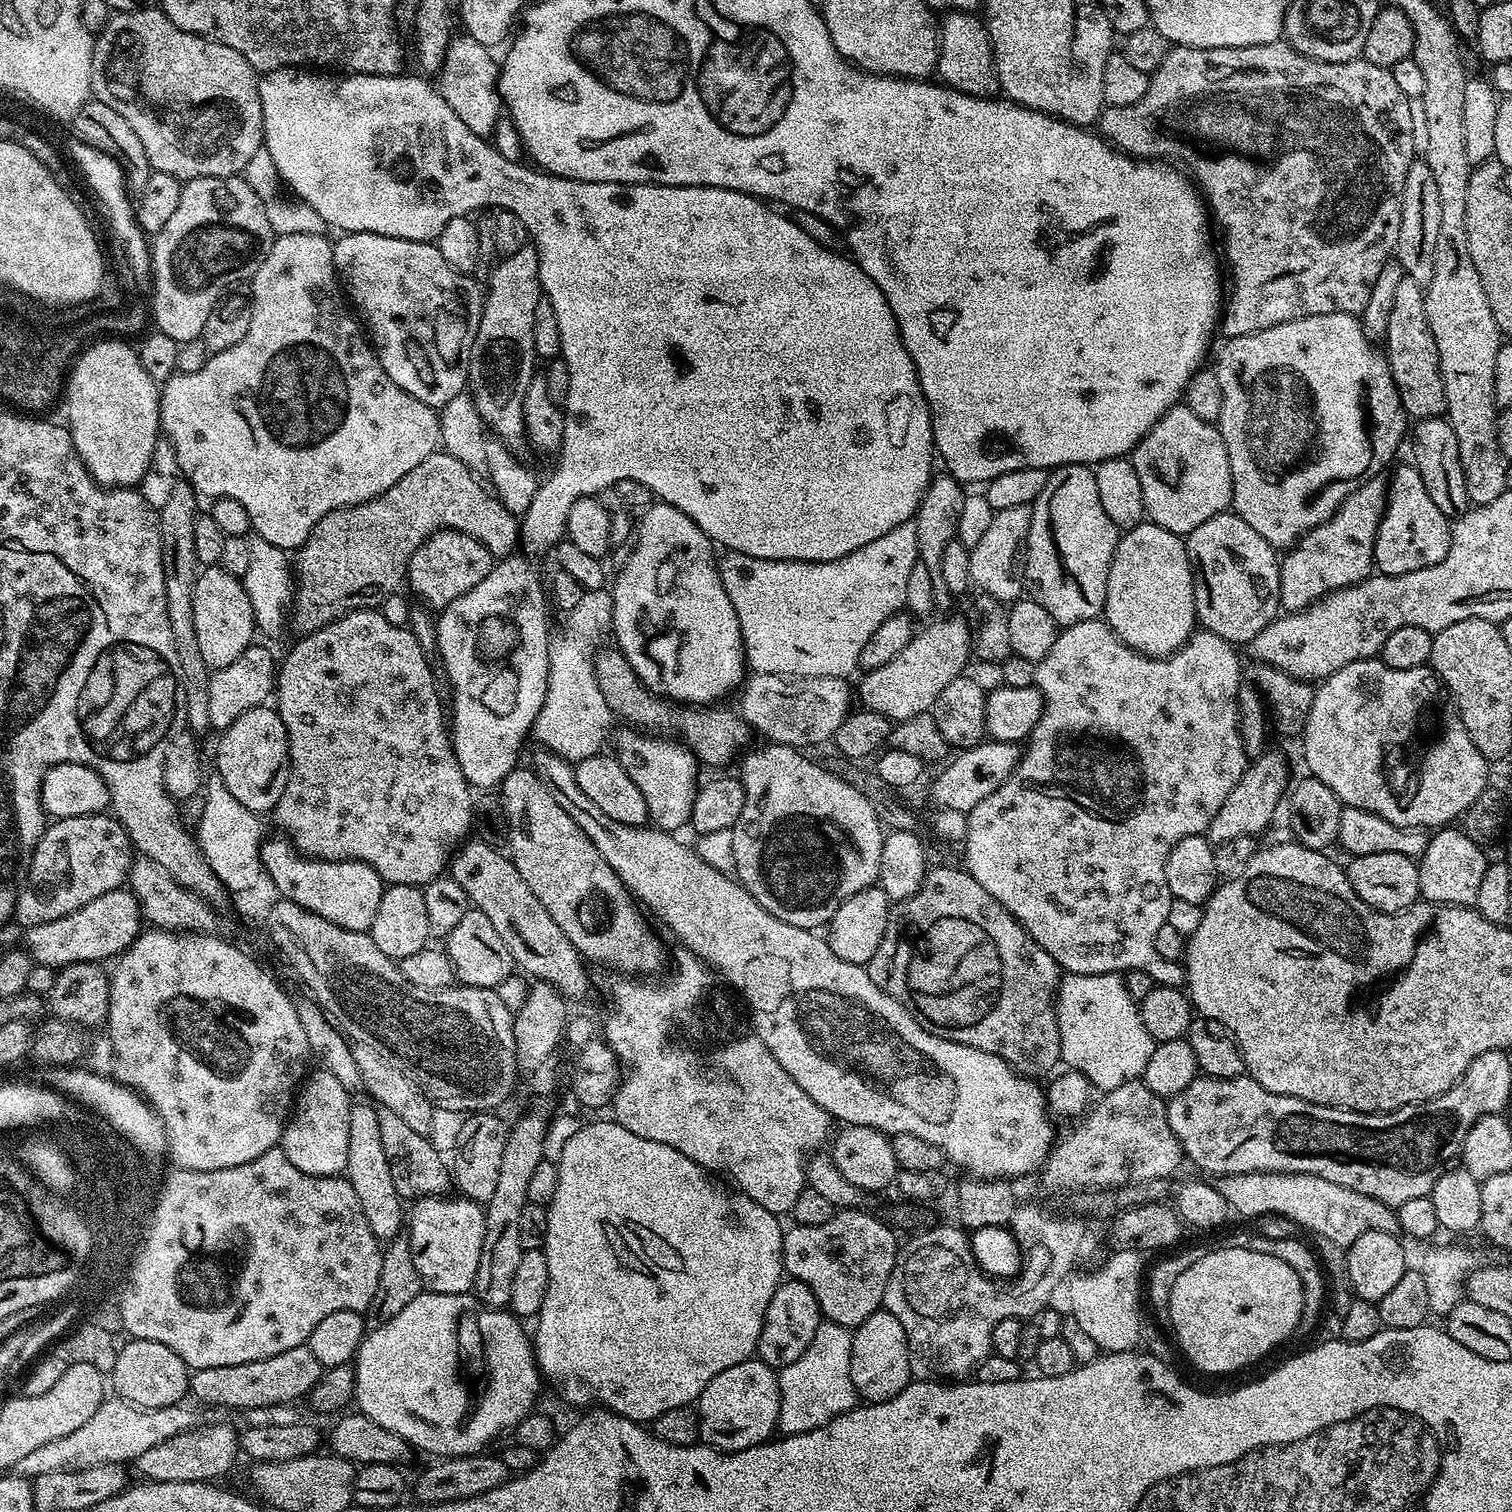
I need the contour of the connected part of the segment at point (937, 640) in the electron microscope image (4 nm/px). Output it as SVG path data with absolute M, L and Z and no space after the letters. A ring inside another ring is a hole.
M949 615L949 620L933 619L929 628L913 635L912 640L902 650L902 654L890 658L886 666L861 675L858 684L858 700L865 709L877 712L893 722L914 718L923 712L931 712L938 694L950 686L955 676L961 675L969 667L974 652L974 632L960 616Z

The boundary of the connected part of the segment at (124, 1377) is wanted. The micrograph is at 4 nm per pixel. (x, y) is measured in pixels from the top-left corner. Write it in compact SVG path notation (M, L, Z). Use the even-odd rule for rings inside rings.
M132 1340L124 1345L124 1349L117 1356L117 1362L114 1364L114 1368L110 1373L110 1388L112 1388L117 1397L122 1400L129 1400L131 1404L136 1404L140 1408L165 1408L166 1406L174 1406L180 1404L183 1401L183 1396L186 1397L190 1392L190 1369L187 1364L182 1362L182 1358L178 1358L178 1354L174 1354L174 1350L170 1350L170 1346L162 1346L162 1342L150 1342L149 1340Z

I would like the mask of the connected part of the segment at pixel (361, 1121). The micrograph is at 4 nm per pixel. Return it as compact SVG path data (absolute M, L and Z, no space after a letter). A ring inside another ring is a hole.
M356 1102L350 1110L350 1154L346 1179L350 1186L354 1186L354 1194L358 1194L358 1202L362 1202L362 1214L366 1214L366 1222L370 1222L370 1230L377 1240L391 1242L401 1235L406 1212L405 1209L404 1212L400 1209L402 1201L394 1190L394 1181L390 1179L390 1165L386 1162L386 1153L382 1151L382 1130L378 1130L378 1111L371 1103L368 1104Z

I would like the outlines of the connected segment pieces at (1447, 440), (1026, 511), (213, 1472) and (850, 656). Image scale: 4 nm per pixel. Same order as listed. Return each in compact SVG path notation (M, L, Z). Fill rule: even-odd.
M1444 418L1417 420L1411 425L1410 440L1411 436L1411 459L1422 478L1422 483L1426 486L1426 491L1434 501L1434 506L1438 506L1438 510L1442 510L1446 517L1463 516L1470 507L1470 501L1466 490L1466 474L1458 458L1458 438L1454 434L1454 426L1450 426Z
M1032 505L1013 506L1010 510L992 513L986 534L970 550L970 578L983 595L1001 602L1015 602L1025 595L1024 561L1028 550Z
M208 1424L197 1426L190 1432L170 1438L154 1450L146 1450L146 1454L134 1461L134 1468L141 1472L143 1479L148 1482L209 1482L219 1481L232 1468L236 1456L241 1455L237 1429L228 1424Z
M912 522L886 530L882 538L866 542L849 556L826 562L809 560L763 560L741 552L728 552L719 557L722 586L734 602L738 626L742 630L744 658L753 673L779 676L843 676L857 671L862 646L870 642L870 634L891 616L904 608L906 582L910 570L919 561L917 537Z

